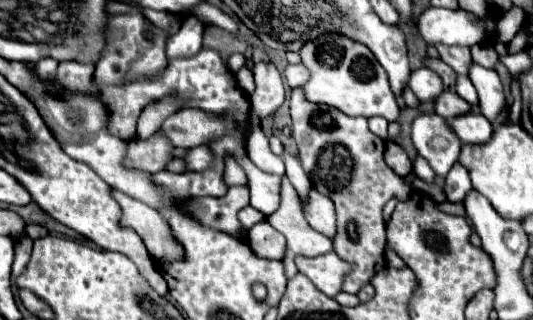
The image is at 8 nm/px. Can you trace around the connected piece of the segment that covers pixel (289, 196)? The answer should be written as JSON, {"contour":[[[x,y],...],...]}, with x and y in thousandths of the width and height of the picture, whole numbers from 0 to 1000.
{"contour":[[[529,550],[527,638],[522,656],[499,688],[537,741],[537,863],[548,869],[559,844],[552,831],[552,800],[578,800],[578,738],[604,738],[604,794],[623,781],[623,750],[593,725],[567,675],[563,619],[537,550]]]}

